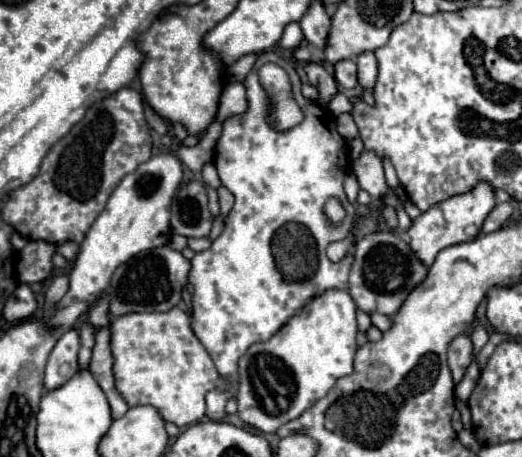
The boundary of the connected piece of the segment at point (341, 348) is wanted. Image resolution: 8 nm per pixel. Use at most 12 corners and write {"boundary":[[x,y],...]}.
{"boundary":[[327,290],[239,360],[239,418],[299,418],[353,372],[357,306]]}

